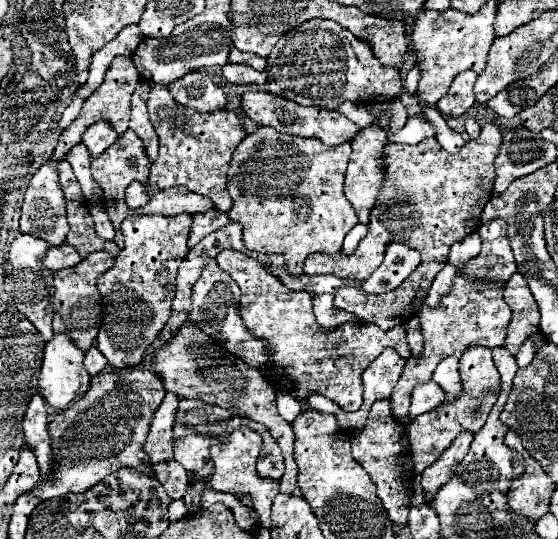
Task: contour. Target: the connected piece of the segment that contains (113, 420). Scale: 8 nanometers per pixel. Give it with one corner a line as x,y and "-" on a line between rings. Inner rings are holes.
128,368
128,372
100,372
100,376
92,378
92,386
88,388
88,392
72,402
64,412
56,414
50,422
50,436
52,436
52,448
56,452
56,480
52,480
52,484
44,484
40,482
30,494
40,496
40,498
58,498
64,496
68,492
86,492
92,486
100,484
108,474
114,474
120,468
134,468
146,476
154,478
154,470
150,464
148,454
144,452
144,442
150,430
150,422
152,416
156,412
156,408
162,404
166,396
164,384
160,380
160,376
156,376
156,372
152,370
144,370
144,368

